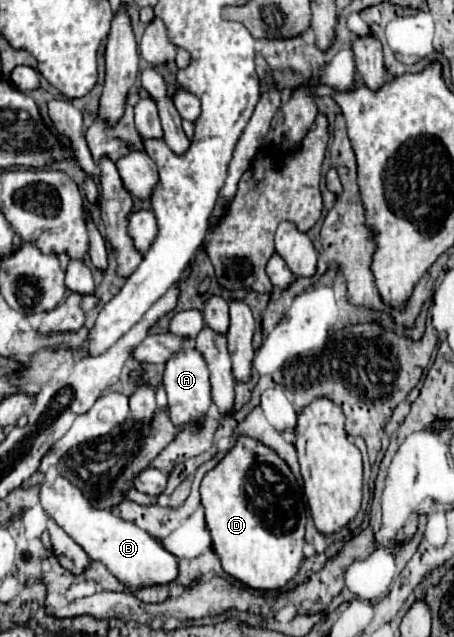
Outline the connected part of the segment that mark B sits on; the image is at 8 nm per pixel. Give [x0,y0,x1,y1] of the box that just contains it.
[40,476,176,588]

